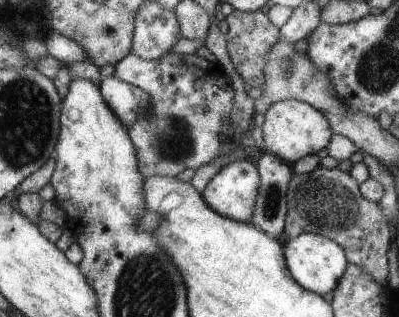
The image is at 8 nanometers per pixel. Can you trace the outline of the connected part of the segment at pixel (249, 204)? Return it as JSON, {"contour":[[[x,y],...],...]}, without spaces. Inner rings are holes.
{"contour":[[[246,157],[221,167],[205,185],[203,200],[223,217],[247,223],[259,192],[256,168]]]}

